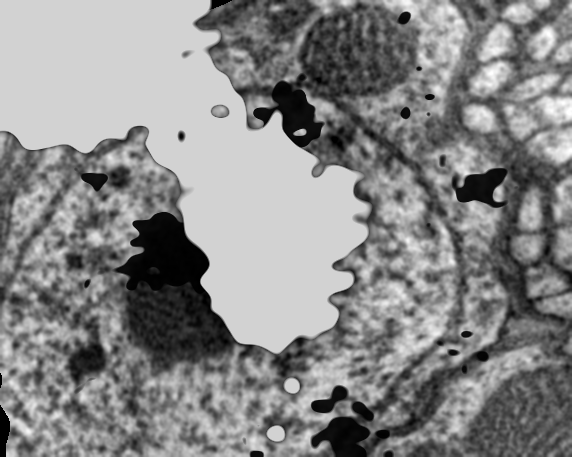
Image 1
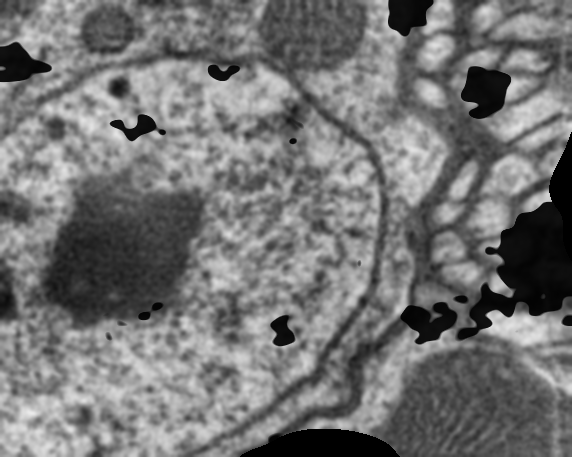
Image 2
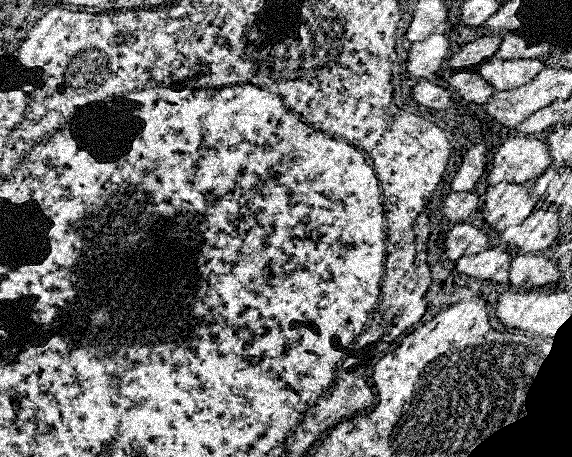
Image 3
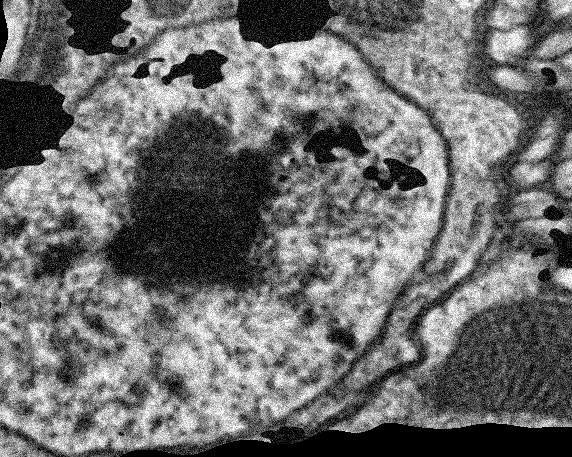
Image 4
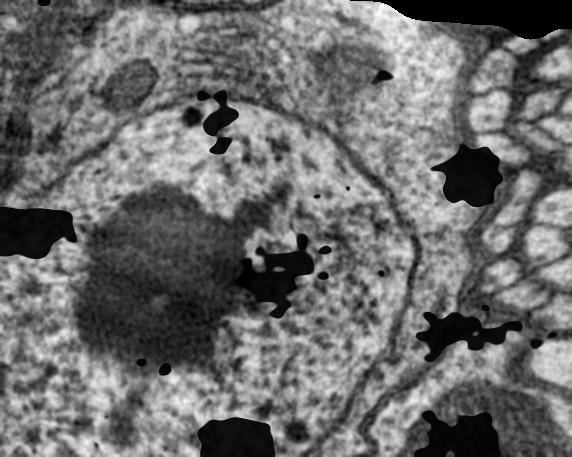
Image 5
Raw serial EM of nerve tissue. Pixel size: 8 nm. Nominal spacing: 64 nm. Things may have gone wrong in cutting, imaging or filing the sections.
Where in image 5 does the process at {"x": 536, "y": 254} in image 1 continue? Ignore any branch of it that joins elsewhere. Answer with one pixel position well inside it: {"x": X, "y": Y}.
{"x": 500, "y": 240}

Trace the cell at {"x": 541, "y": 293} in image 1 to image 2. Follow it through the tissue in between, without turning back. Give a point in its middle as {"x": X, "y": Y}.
{"x": 447, "y": 245}

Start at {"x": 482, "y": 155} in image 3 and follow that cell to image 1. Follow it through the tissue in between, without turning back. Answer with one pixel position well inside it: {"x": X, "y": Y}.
{"x": 530, "y": 218}

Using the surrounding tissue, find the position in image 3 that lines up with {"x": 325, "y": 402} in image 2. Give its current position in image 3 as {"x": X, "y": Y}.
{"x": 346, "y": 407}

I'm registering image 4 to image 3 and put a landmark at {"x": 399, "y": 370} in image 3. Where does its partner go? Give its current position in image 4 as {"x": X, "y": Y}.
{"x": 447, "y": 323}

